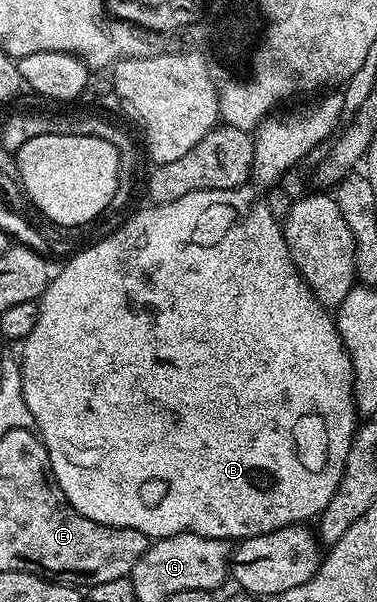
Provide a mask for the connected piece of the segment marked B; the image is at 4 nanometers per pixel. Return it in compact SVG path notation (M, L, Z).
M251 186L240 188L228 188L227 190L199 190L191 194L183 194L183 198L175 198L175 202L166 204L153 204L142 212L137 212L122 228L114 230L110 236L102 238L98 244L82 250L78 256L73 256L61 268L61 273L50 279L47 290L41 295L37 309L37 321L35 330L27 334L27 338L20 345L21 360L21 386L23 398L27 402L27 410L31 410L36 431L45 443L45 449L49 455L49 461L53 467L53 477L57 485L63 490L63 494L69 499L69 504L80 516L91 518L91 522L106 524L112 528L130 528L139 530L144 536L160 538L162 536L174 536L184 532L194 532L205 536L209 540L224 540L226 542L240 542L258 536L259 534L271 534L280 528L286 528L292 524L305 524L309 519L320 517L324 512L327 502L331 502L331 494L339 486L343 478L343 470L347 462L349 447L353 445L353 433L359 424L359 413L353 403L353 363L347 354L345 344L337 333L337 325L330 309L324 308L314 298L312 290L297 272L293 259L289 253L289 243L285 240L282 225L271 216L268 202L265 198L259 198L258 191Z

